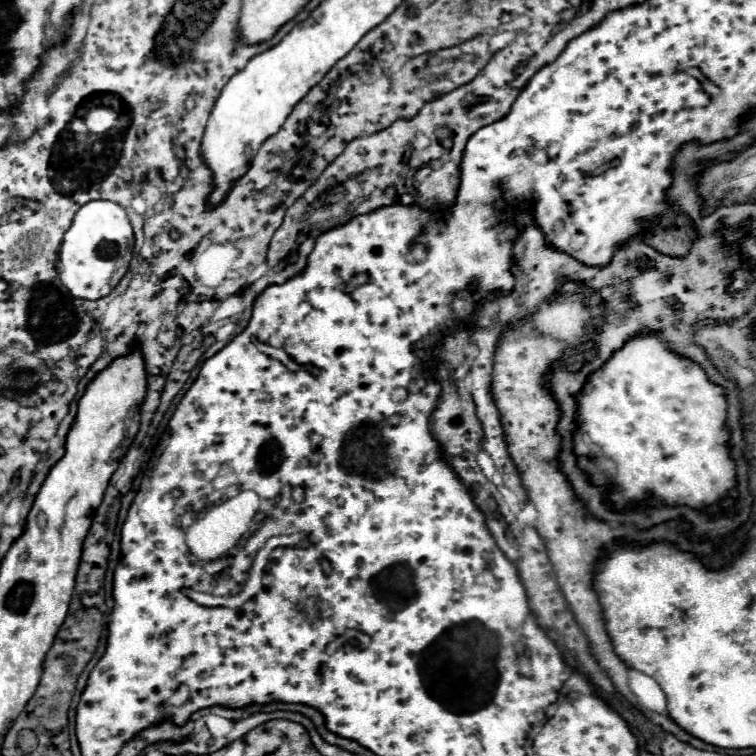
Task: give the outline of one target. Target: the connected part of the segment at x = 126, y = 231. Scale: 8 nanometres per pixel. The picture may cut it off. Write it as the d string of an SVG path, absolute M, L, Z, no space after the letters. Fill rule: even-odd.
M91 200L75 214L71 228L63 236L59 250L59 278L65 288L83 300L99 300L107 296L129 270L133 256L133 228L125 210L109 200Z

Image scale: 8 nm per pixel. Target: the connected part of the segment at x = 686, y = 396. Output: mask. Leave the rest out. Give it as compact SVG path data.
M645 334L625 342L623 350L615 352L601 370L589 376L577 400L581 404L581 426L575 432L575 454L579 466L591 474L595 484L611 482L615 486L611 502L617 508L649 498L651 502L645 502L647 506L667 502L705 508L725 496L737 496L735 462L729 458L729 434L723 428L727 416L723 388L711 384L707 374L695 362L675 356L657 334Z

